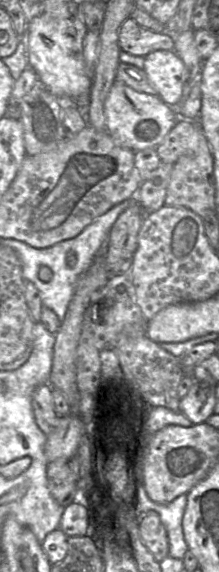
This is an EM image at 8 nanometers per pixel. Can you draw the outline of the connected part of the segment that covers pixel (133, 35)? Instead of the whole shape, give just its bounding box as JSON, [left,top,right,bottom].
[119,17,174,57]

